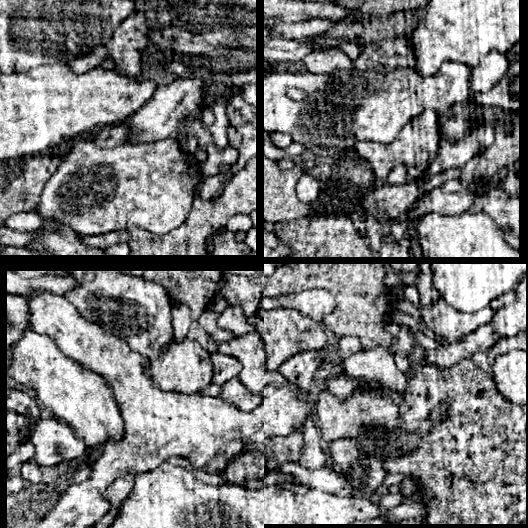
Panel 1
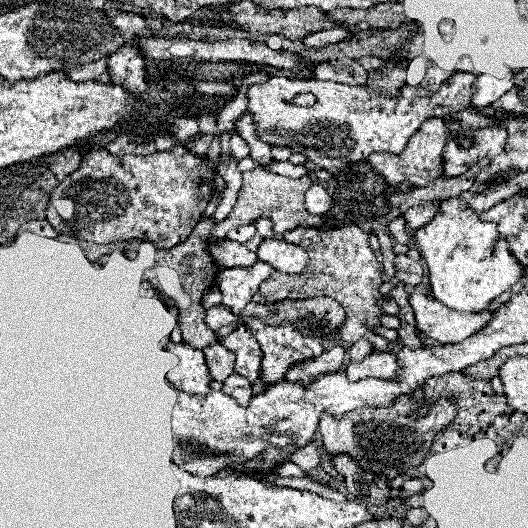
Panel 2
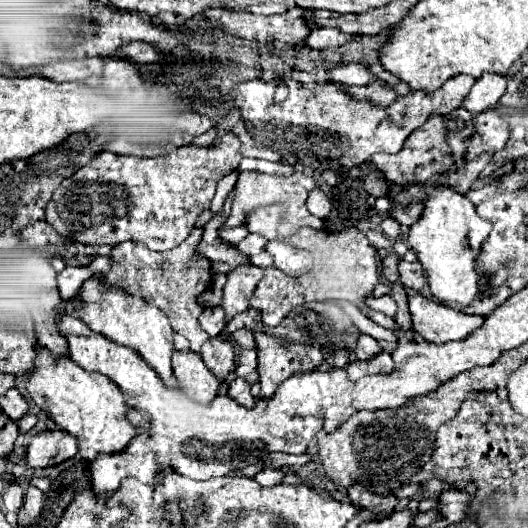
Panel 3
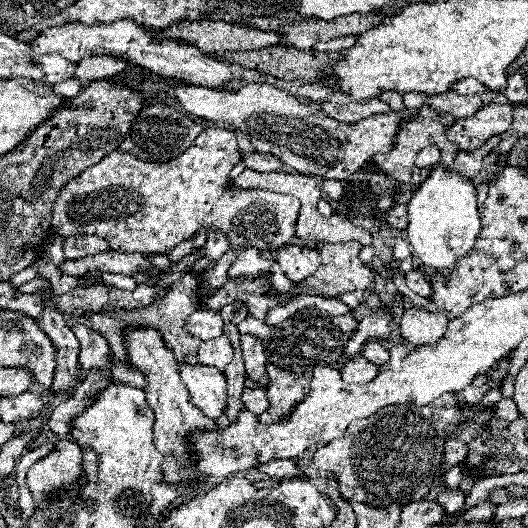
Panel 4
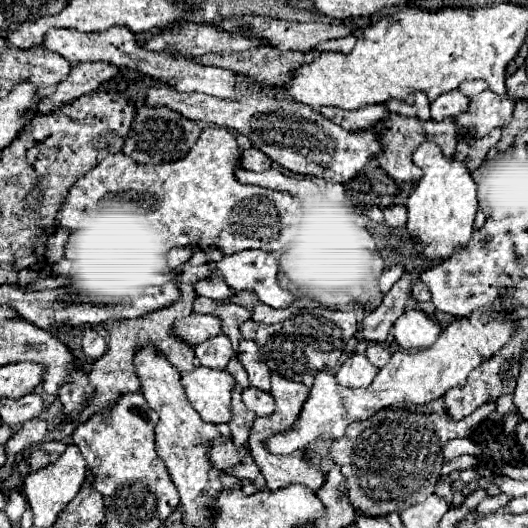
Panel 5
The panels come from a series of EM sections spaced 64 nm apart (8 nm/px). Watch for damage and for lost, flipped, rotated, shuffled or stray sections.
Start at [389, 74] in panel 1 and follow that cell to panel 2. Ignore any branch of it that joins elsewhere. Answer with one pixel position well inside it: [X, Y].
[349, 123]

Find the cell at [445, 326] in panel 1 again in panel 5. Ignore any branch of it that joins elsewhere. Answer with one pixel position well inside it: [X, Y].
[415, 329]

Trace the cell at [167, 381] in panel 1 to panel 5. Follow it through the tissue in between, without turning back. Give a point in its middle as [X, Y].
[208, 390]

